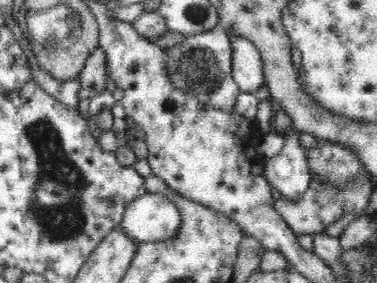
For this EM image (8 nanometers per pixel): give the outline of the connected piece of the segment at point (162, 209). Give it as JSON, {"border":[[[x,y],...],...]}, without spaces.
{"border":[[[146,191],[126,206],[120,228],[138,242],[154,243],[176,237],[180,225],[178,206],[160,192]]]}

